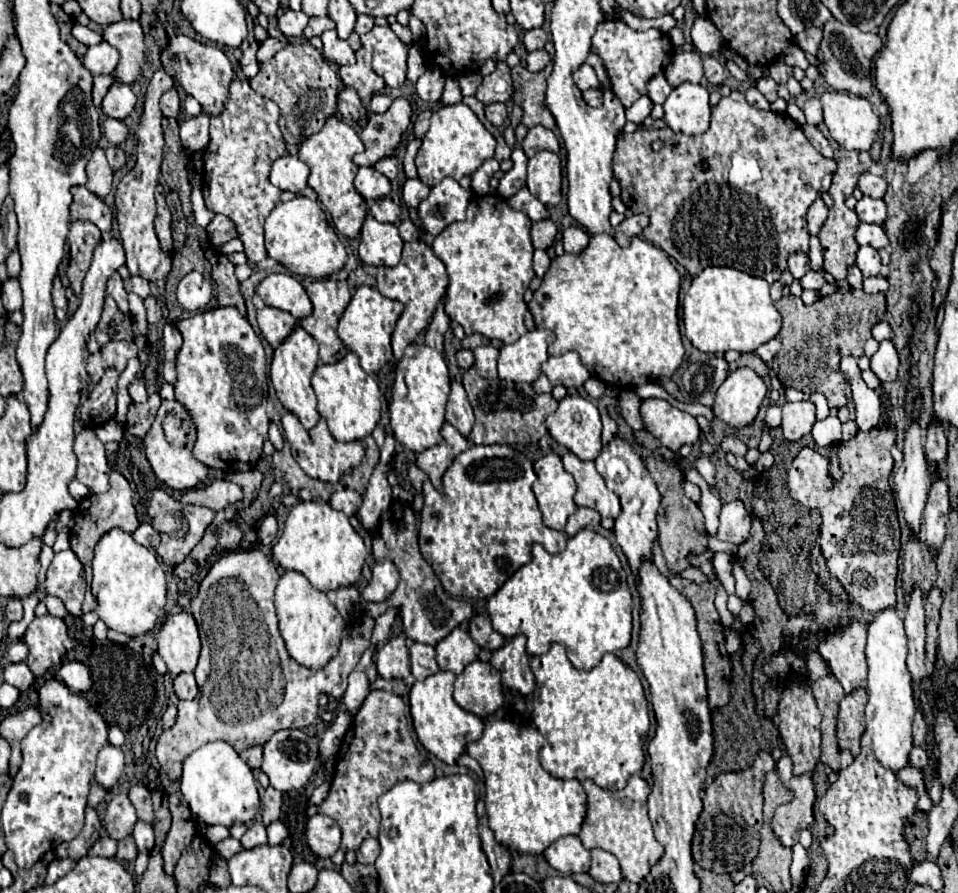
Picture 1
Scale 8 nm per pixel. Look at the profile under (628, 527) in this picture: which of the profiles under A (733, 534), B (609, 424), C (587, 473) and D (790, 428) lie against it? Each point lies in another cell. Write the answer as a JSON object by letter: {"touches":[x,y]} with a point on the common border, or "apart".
{"A":"apart","B":{"touches":[610,441]},"C":{"touches":[609,488]},"D":"apart"}

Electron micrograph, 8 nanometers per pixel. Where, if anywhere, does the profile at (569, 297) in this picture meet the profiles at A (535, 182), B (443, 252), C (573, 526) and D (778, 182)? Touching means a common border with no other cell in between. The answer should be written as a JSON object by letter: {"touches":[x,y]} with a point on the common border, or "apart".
{"A":"apart","B":{"touches":[531,315]},"C":"apart","D":{"touches":[655,245]}}

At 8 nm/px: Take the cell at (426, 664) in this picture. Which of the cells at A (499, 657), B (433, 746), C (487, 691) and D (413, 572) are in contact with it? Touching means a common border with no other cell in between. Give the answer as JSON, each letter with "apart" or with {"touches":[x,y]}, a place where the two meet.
{"A":"apart","B":{"touches":[426,677]},"C":"apart","D":{"touches":[422,643]}}

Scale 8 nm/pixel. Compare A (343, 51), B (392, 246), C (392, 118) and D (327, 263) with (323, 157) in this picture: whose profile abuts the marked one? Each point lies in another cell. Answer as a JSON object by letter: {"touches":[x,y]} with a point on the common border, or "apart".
{"A":"apart","B":{"touches":[361,226]},"C":{"touches":[358,152]},"D":{"touches":[329,219]}}

